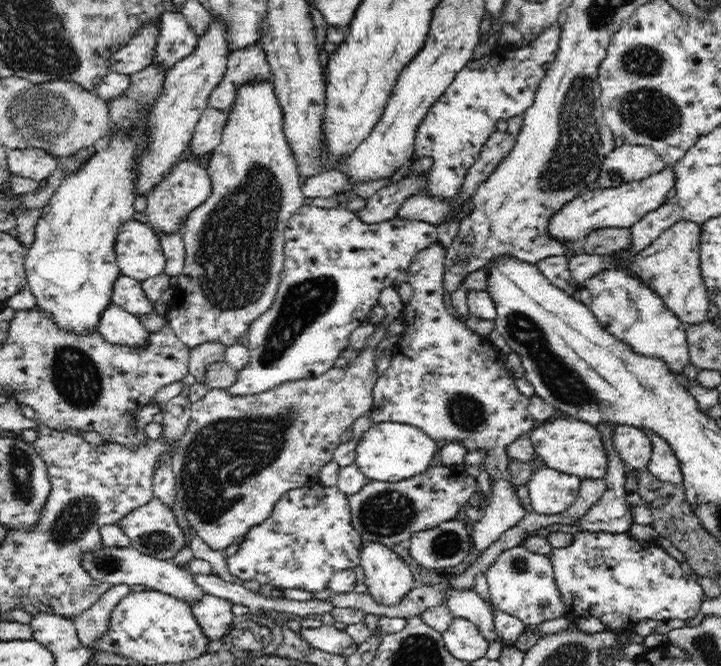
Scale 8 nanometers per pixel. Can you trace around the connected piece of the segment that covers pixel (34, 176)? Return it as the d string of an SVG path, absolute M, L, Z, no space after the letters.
M40 148L7 150L7 164L13 176L41 182L48 179L58 167L57 158Z

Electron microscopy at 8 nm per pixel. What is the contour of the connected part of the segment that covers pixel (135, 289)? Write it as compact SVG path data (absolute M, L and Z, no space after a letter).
M121 275L117 278L112 288L112 302L136 315L150 314L154 312L154 303L146 299L146 293L142 289L140 281Z

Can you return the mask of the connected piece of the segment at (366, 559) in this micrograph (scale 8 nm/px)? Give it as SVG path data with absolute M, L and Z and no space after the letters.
M363 542L360 560L367 592L376 603L390 608L412 590L411 568L390 547L377 542Z

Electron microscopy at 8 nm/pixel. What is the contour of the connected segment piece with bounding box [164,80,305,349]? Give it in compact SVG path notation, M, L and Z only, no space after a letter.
M261 80L260 82L252 82L243 84L238 88L234 104L231 106L229 117L226 127L223 129L221 144L214 150L214 160L210 158L208 167L206 168L208 175L212 181L211 196L196 209L193 209L188 216L186 216L180 226L180 235L186 247L185 264L182 273L178 276L178 283L176 286L176 293L173 296L171 306L164 314L167 324L175 332L175 335L186 345L188 348L200 346L204 342L212 342L212 340L224 344L224 346L232 346L238 342L240 336L246 336L248 326L252 324L252 320L256 320L262 312L266 312L270 308L280 282L280 272L283 270L285 264L285 254L283 251L285 245L284 229L288 219L296 213L304 205L304 194L301 188L301 176L297 171L297 161L294 160L293 152L290 151L288 140L285 139L284 134L284 117L282 117L282 110L280 103L276 100L276 93L274 92L273 81Z

